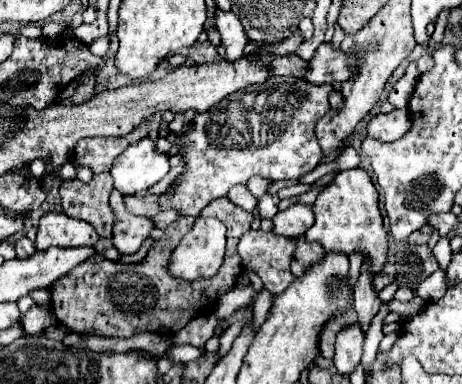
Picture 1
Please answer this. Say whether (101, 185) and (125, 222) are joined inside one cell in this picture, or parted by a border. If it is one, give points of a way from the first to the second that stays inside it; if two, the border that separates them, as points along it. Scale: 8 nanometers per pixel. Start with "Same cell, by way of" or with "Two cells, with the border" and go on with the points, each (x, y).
Two cells, with the border (111, 237), (112, 230), (115, 224), (115, 212), (112, 210), (109, 199), (112, 195), (112, 190), (115, 189)

